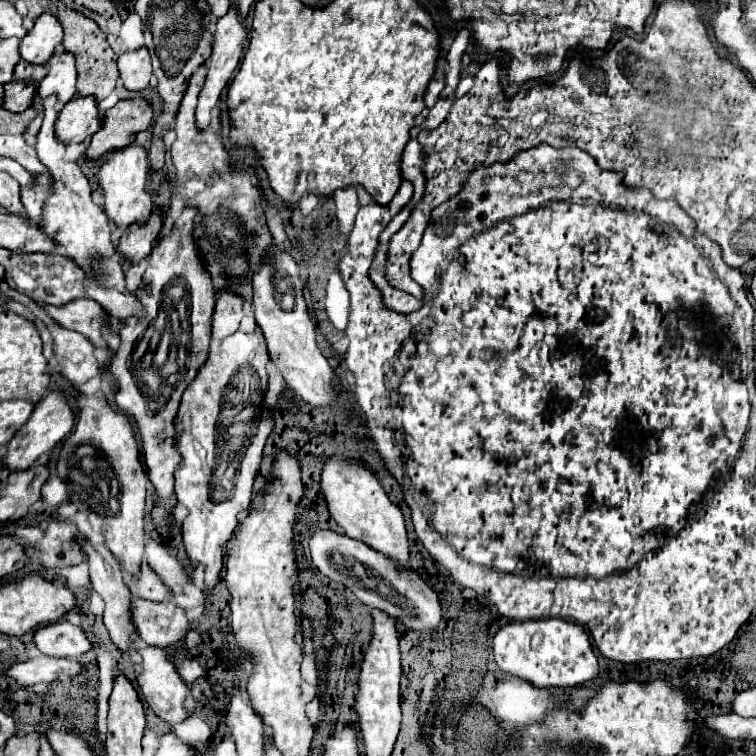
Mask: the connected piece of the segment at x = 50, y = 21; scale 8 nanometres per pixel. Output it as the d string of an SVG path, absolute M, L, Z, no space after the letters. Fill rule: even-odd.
M40 14L34 22L34 28L20 42L22 60L32 64L46 64L54 54L54 48L62 42L62 34L62 24L54 14Z

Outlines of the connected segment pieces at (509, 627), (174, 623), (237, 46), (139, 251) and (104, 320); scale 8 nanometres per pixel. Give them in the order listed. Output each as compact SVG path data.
M558 618L506 624L496 632L492 648L494 660L504 672L528 680L536 688L578 686L588 680L594 680L600 672L598 658L594 654L586 628Z
M132 600L132 618L140 638L150 646L166 648L184 642L186 634L192 630L192 622L186 612L170 600Z
M230 6L228 14L224 14L218 22L216 22L216 32L214 32L214 44L212 44L212 56L210 56L210 62L208 62L208 76L206 76L206 82L204 82L204 88L198 96L198 108L196 108L196 120L198 120L198 128L206 128L210 124L210 110L216 106L216 102L220 100L220 94L224 90L224 86L228 84L228 80L232 78L238 62L240 62L240 56L242 56L242 50L244 50L244 44L248 42L248 28L246 28L246 20L244 18L238 18L238 12L232 10L234 6Z
M156 208L146 222L134 222L130 224L124 232L122 238L116 246L116 250L120 252L122 258L128 258L130 262L140 262L144 256L148 256L152 252L154 242L158 240L160 232L162 232L162 208Z
M78 298L66 306L44 306L46 312L64 328L84 334L96 348L108 348L104 330L110 326L110 314L90 298Z

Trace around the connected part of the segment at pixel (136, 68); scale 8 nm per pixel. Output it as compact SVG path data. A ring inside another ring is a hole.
M146 46L132 52L124 52L118 58L118 70L122 84L128 90L144 90L152 78L152 62Z

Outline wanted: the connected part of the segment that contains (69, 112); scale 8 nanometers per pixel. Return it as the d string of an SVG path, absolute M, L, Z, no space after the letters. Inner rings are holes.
M94 96L70 100L56 122L56 136L62 142L84 142L102 126L102 114Z

